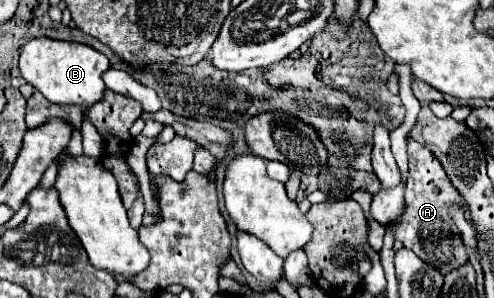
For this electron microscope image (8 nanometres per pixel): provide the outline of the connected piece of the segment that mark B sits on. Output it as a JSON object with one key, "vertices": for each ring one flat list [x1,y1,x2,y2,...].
{"vertices":[[34,38,30,40,20,54,20,72,28,84,44,94,46,100,54,104,80,104,90,108,104,96,102,72,110,68,110,62,104,54,94,50,92,46,80,42,64,42,50,38]]}

